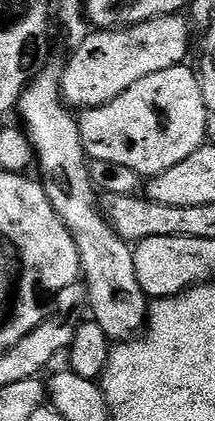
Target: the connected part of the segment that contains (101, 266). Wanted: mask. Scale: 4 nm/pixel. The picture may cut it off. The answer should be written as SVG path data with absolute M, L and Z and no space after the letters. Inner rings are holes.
M58 65L49 66L46 70L32 75L29 85L21 93L19 115L21 114L22 120L25 121L23 123L25 135L29 137L29 143L33 145L36 169L41 169L39 181L45 187L47 200L51 200L51 208L55 208L59 220L63 220L67 232L71 232L75 240L75 248L79 252L81 261L83 281L89 290L88 309L91 311L92 321L97 322L99 328L103 328L103 332L111 340L129 340L146 329L150 299L145 297L143 288L139 284L139 276L135 276L133 246L124 242L113 231L99 205L99 191L89 175L90 159L85 153L78 119L74 111L65 105L65 97L61 94L61 72L62 67Z

